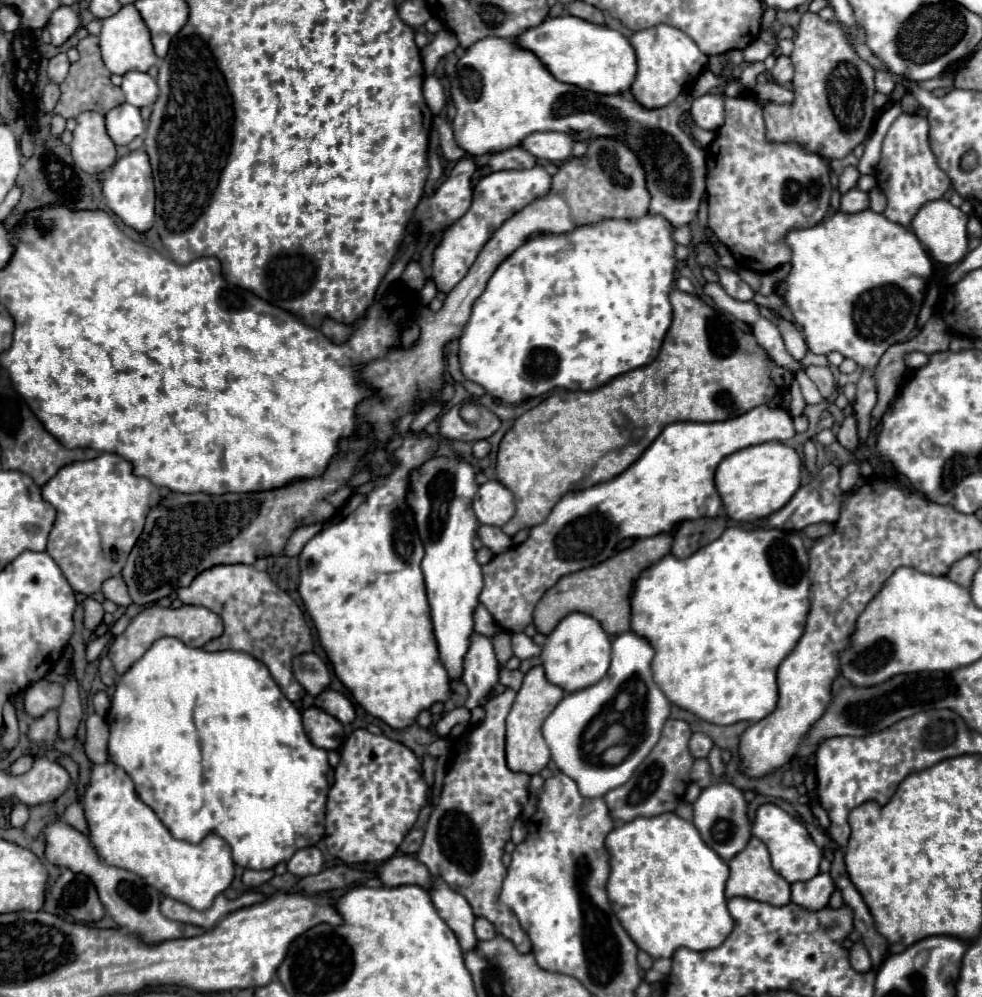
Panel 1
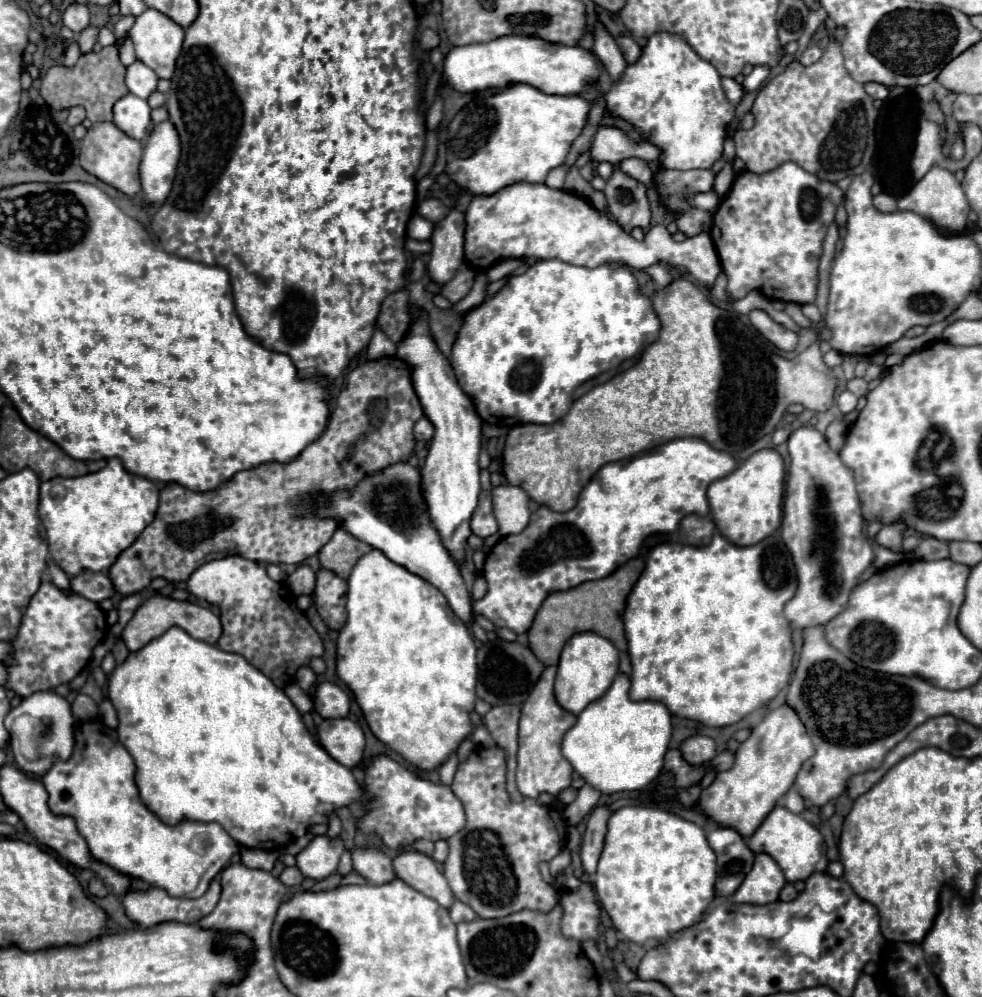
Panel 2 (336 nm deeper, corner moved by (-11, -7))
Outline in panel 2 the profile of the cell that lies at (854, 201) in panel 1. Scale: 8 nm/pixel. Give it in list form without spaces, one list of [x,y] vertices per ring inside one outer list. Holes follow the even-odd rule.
[[[878,194],[874,196],[874,208],[880,212],[896,212],[896,198],[890,194]]]

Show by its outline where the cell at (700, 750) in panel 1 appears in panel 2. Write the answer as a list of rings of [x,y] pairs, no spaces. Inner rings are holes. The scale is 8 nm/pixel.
[[[692,736],[682,742],[680,752],[690,764],[704,764],[716,756],[716,744],[708,736]]]

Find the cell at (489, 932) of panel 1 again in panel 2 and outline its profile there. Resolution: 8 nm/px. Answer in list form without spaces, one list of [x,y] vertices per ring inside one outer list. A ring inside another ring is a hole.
[[[458,900],[452,904],[452,908],[450,908],[450,918],[452,918],[452,922],[472,922],[472,920],[476,920],[478,916],[476,916],[476,912],[472,912],[472,908],[468,908],[468,904],[460,904]]]

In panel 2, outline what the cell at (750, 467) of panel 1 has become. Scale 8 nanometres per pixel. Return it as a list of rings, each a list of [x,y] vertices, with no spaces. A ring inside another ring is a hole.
[[[758,450],[734,472],[708,486],[708,502],[716,528],[736,546],[752,546],[768,538],[782,522],[784,460],[776,450]]]

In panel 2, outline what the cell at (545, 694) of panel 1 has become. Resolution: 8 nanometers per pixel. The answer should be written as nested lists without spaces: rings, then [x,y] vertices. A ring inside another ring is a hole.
[[[546,666],[536,686],[532,688],[528,700],[522,704],[520,730],[518,730],[518,768],[516,768],[516,786],[522,796],[538,798],[538,794],[548,792],[558,796],[560,790],[568,788],[572,782],[572,766],[564,760],[560,752],[560,740],[568,728],[576,722],[576,718],[562,710],[556,704],[552,682],[556,678],[556,666]]]

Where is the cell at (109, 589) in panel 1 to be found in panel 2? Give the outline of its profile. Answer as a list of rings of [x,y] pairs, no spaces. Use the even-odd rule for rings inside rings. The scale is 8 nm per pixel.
[[[80,572],[76,580],[70,582],[72,590],[92,602],[102,602],[106,598],[114,596],[114,584],[108,578],[108,574],[90,574],[90,572]]]

